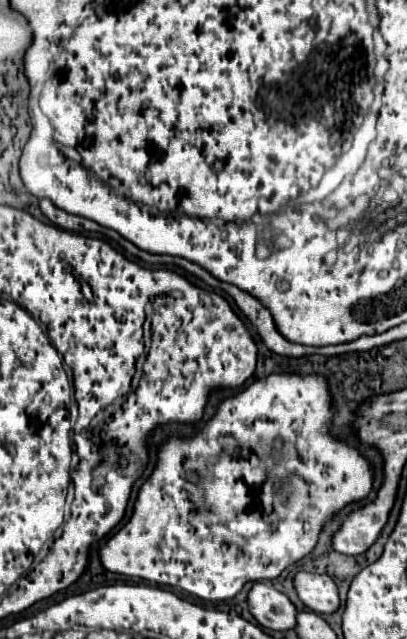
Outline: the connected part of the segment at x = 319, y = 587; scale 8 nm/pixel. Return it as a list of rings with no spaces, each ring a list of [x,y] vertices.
[[[299,571],[293,577],[293,585],[299,599],[315,613],[333,613],[339,607],[337,585],[329,575]]]

